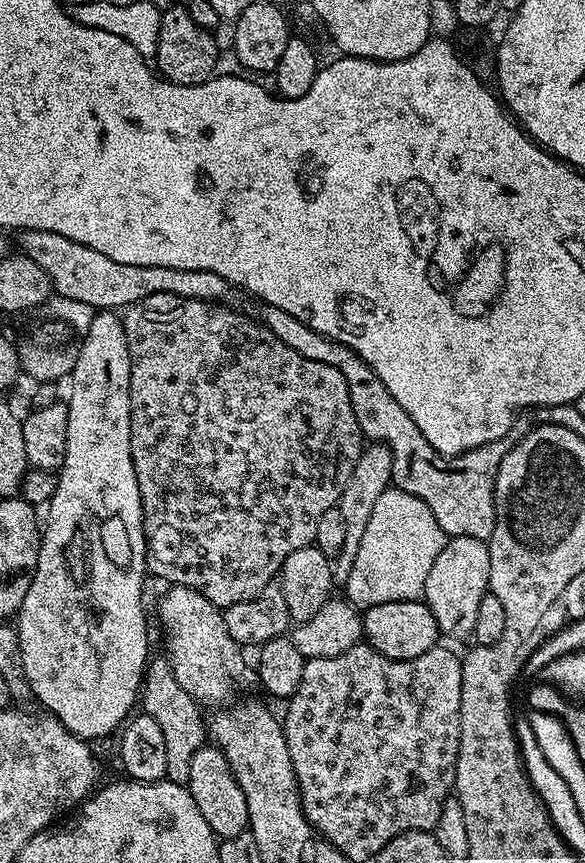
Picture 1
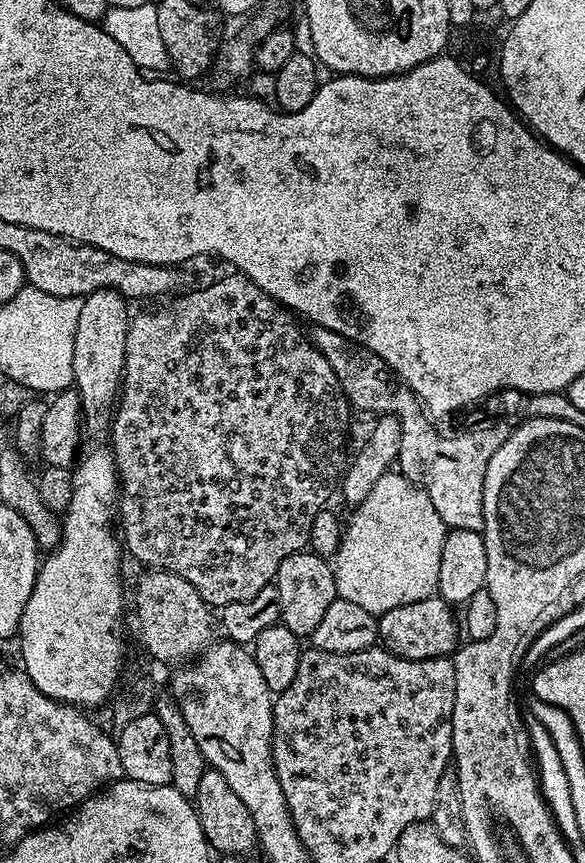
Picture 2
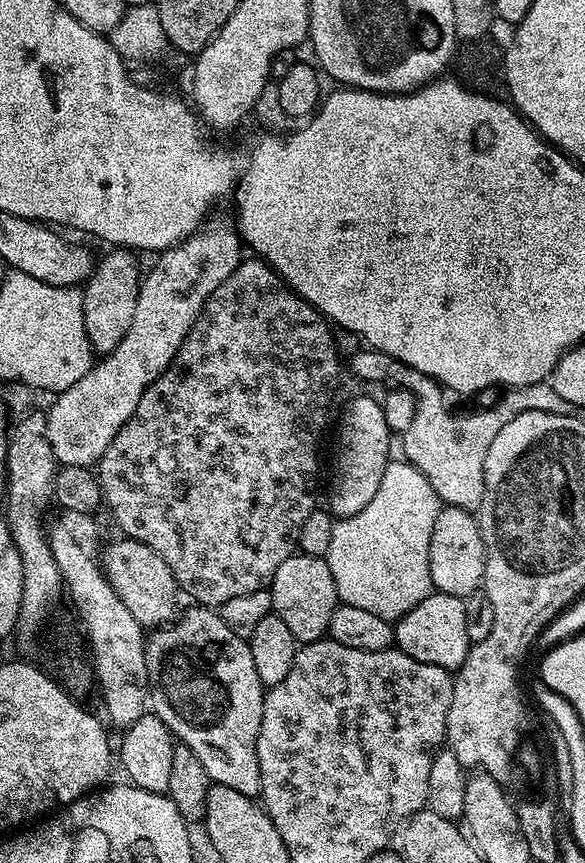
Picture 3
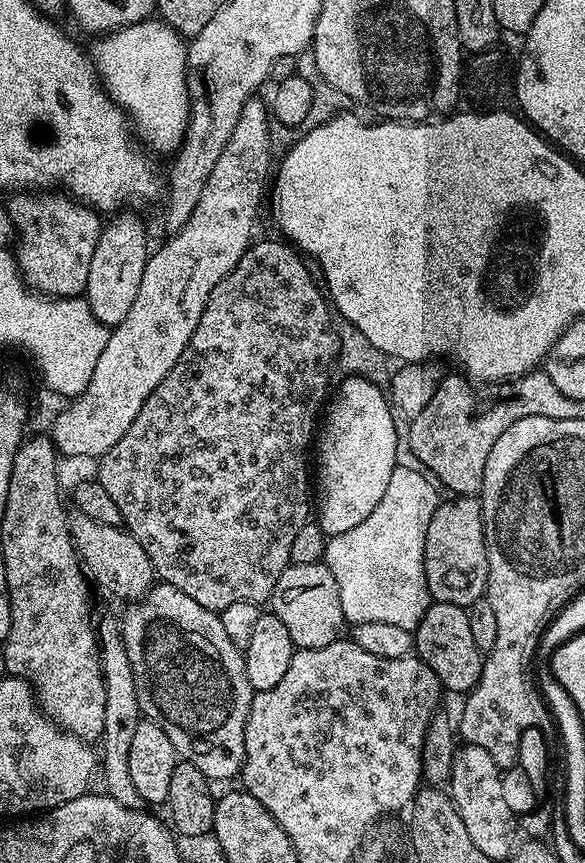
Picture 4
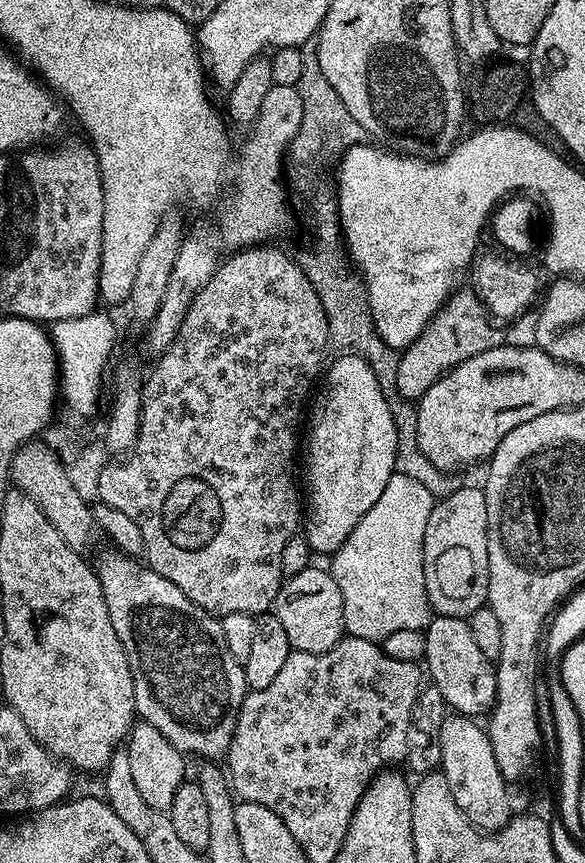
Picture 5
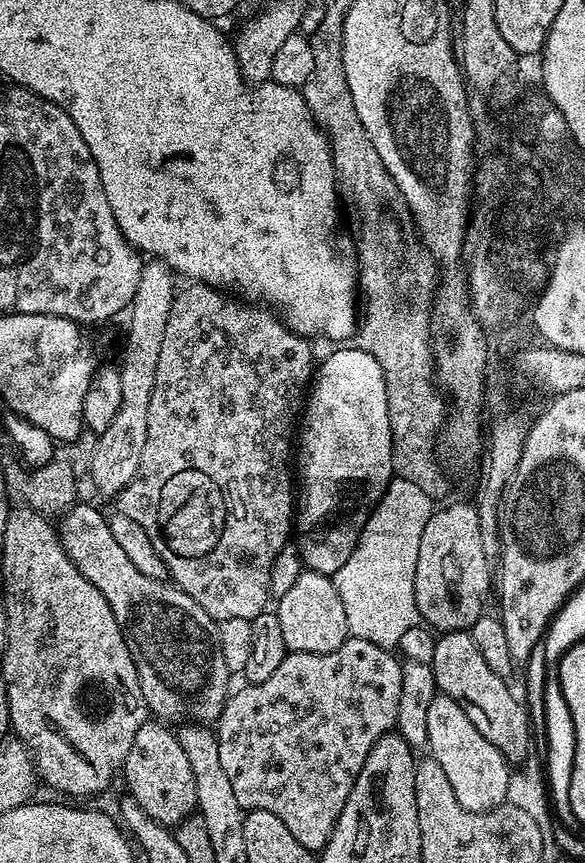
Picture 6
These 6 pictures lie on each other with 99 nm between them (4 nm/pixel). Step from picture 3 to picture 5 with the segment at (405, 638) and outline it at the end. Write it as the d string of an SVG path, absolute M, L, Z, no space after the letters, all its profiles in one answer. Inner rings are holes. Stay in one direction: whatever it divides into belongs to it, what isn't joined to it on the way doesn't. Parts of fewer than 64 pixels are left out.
M433 615L423 634L426 638L423 663L427 675L428 672L432 675L431 687L438 689L453 713L473 718L487 717L496 701L496 670L493 661L478 650L467 619Z

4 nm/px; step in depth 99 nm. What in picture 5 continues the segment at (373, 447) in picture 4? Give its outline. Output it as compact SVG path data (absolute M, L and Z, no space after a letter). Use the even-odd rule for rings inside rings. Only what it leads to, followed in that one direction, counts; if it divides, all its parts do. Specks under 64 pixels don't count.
M340 354L332 365L326 368L323 377L324 389L317 391L316 405L312 408L312 417L307 417L308 441L302 444L302 472L308 475L306 484L306 511L302 516L302 535L308 540L313 553L331 554L337 552L350 538L350 530L362 522L366 510L378 502L386 482L390 482L396 471L396 427L390 414L390 406L378 386L374 370L362 357L355 354Z

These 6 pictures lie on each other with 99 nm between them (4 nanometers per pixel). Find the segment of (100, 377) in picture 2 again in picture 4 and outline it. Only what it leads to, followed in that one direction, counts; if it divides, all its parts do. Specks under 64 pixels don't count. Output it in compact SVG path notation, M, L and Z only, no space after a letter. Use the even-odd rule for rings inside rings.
M129 210L113 215L112 220L103 225L94 258L90 258L90 274L84 287L86 299L94 318L100 324L115 326L122 322L130 310L134 295L134 282L139 281L150 255L148 236L144 224Z

